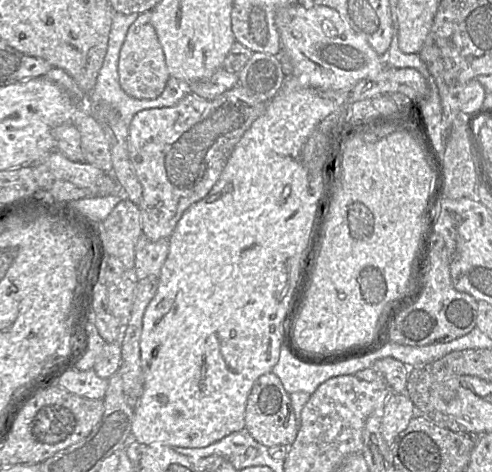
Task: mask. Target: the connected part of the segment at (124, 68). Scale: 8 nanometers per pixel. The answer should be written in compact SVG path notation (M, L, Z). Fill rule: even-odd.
M152 11L138 15L129 27L120 51L118 73L122 89L136 99L156 99L165 89L170 74L156 30L151 23Z

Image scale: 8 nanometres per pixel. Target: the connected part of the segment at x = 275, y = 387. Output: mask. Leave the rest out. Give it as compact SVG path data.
M272 371L260 376L251 389L246 404L245 429L267 448L278 445L291 446L297 436L296 418L290 395Z

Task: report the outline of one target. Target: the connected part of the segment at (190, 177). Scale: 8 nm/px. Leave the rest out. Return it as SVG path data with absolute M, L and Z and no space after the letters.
M237 84L213 100L188 91L173 107L144 109L133 117L129 125L129 155L143 187L139 209L142 231L149 240L170 238L184 211L204 198L217 182L233 149L253 122L265 113L268 103L249 95Z

